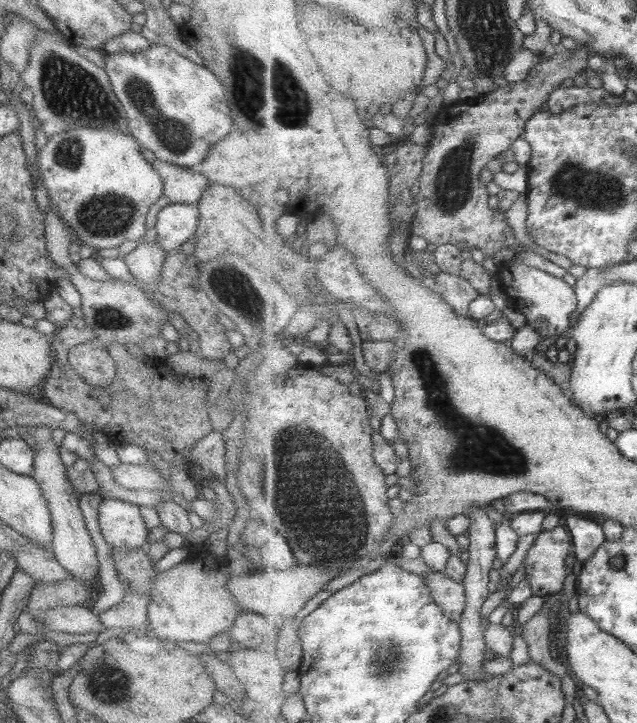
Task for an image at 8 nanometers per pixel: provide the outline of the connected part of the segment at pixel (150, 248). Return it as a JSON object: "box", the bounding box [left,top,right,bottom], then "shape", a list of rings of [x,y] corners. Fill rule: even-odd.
{"box":[124,237,167,285],"shape":[[[143,237],[137,248],[124,260],[135,280],[154,285],[161,276],[166,258],[167,253],[162,249],[158,238],[149,242],[147,237]]]}

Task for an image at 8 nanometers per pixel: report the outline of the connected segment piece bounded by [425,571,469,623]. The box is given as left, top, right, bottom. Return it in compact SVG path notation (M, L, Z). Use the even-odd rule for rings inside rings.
M429 572L425 578L437 603L460 623L469 604L465 584L454 580L447 572Z

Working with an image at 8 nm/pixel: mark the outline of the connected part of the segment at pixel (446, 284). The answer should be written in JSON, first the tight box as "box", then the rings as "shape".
{"box":[436,272,481,317],"shape":[[[442,272],[436,279],[438,293],[456,308],[459,316],[471,317],[471,304],[481,296],[481,293],[461,275]]]}

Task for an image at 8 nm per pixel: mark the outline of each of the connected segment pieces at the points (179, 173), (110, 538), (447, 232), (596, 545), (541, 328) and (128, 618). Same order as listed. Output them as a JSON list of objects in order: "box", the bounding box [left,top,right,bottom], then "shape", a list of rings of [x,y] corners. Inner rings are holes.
[{"box":[146,156,211,227],"shape":[[[149,156],[152,166],[158,171],[164,183],[164,194],[150,207],[146,214],[146,227],[155,227],[157,214],[168,204],[184,202],[198,204],[204,190],[211,182],[200,172],[194,172],[191,167],[178,166],[153,156]]]},{"box":[99,498,150,550],"shape":[[[102,498],[99,527],[106,543],[121,550],[142,548],[150,534],[140,507],[120,499]]]},{"box":[411,46,596,257],"shape":[[[579,46],[576,50],[560,49],[557,56],[550,61],[540,62],[534,66],[528,78],[524,81],[509,83],[499,87],[490,96],[478,97],[474,101],[461,104],[459,115],[453,118],[448,124],[440,124],[435,127],[436,138],[432,140],[429,147],[428,156],[425,158],[425,168],[421,178],[421,192],[416,196],[418,210],[411,224],[412,234],[425,237],[428,243],[442,245],[455,244],[467,254],[473,247],[478,247],[480,251],[488,257],[494,257],[504,248],[516,249],[518,239],[515,230],[507,220],[507,212],[500,208],[493,209],[490,206],[490,190],[488,184],[482,182],[482,170],[502,152],[508,152],[513,148],[514,142],[518,138],[525,136],[528,123],[532,117],[550,100],[550,94],[554,90],[563,86],[566,79],[578,76],[588,68],[587,57],[595,55],[596,52],[588,46]]]},{"box":[567,515,607,563],"shape":[[[571,515],[567,525],[573,533],[575,555],[582,563],[588,562],[607,542],[607,534],[603,525],[590,519]]]},{"box":[502,262,579,338],"shape":[[[511,262],[504,264],[502,272],[502,287],[504,293],[516,300],[522,312],[526,314],[528,324],[540,332],[543,338],[560,336],[573,328],[573,315],[579,306],[579,297],[574,281],[570,278],[556,278],[540,268],[532,268],[521,263]],[[526,308],[536,308],[537,310],[526,310]]]},{"box":[99,591,150,636],"shape":[[[128,591],[120,603],[100,613],[99,620],[106,631],[124,629],[132,632],[134,636],[150,636],[147,612],[149,601],[150,598],[146,596],[139,596],[133,591]]]}]

